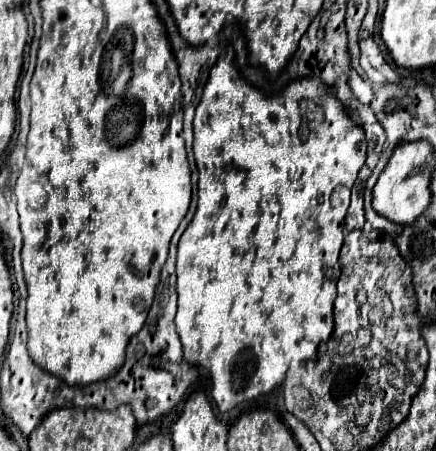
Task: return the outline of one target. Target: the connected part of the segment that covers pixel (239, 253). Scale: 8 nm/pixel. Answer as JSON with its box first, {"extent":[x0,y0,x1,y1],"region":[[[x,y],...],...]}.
{"extent":[177,47,365,413],"region":[[[227,47],[231,57],[219,59],[217,65],[211,69],[209,81],[203,89],[201,103],[197,105],[195,113],[195,143],[193,143],[193,153],[195,153],[195,163],[199,169],[199,201],[197,201],[197,211],[187,225],[185,233],[179,239],[179,251],[177,251],[177,295],[179,295],[179,305],[177,305],[177,335],[183,343],[183,359],[189,365],[203,367],[209,371],[211,377],[211,395],[219,407],[221,413],[227,413],[235,409],[243,401],[251,401],[259,395],[271,393],[275,387],[283,385],[285,373],[291,365],[291,361],[299,359],[317,359],[317,349],[319,343],[329,339],[333,333],[333,303],[337,297],[337,281],[341,275],[341,265],[339,265],[339,251],[343,245],[343,227],[345,227],[345,213],[349,207],[349,197],[351,197],[351,187],[357,179],[359,169],[365,165],[365,133],[361,127],[345,113],[341,107],[337,107],[337,99],[321,87],[321,83],[291,83],[287,89],[283,89],[275,97],[263,95],[259,89],[253,89],[237,71],[233,63],[233,49]]]}

